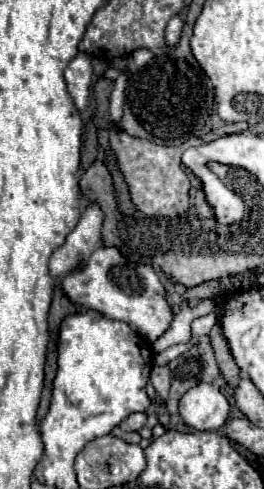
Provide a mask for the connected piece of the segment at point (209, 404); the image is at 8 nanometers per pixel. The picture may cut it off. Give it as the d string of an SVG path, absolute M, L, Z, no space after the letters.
M198 383L180 399L182 421L196 431L216 431L230 415L230 403L212 383Z

